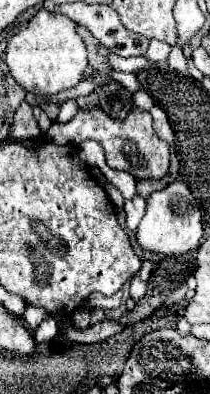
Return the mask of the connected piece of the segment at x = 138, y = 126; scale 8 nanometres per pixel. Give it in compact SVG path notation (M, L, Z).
M100 109L82 111L68 123L54 121L50 125L50 135L46 133L46 137L50 137L50 141L58 143L58 145L66 145L66 143L80 145L86 139L94 139L104 147L106 161L112 169L126 171L126 173L134 175L138 181L140 179L162 179L170 167L170 145L166 145L154 133L152 117L148 111L132 109L124 119L110 117Z

